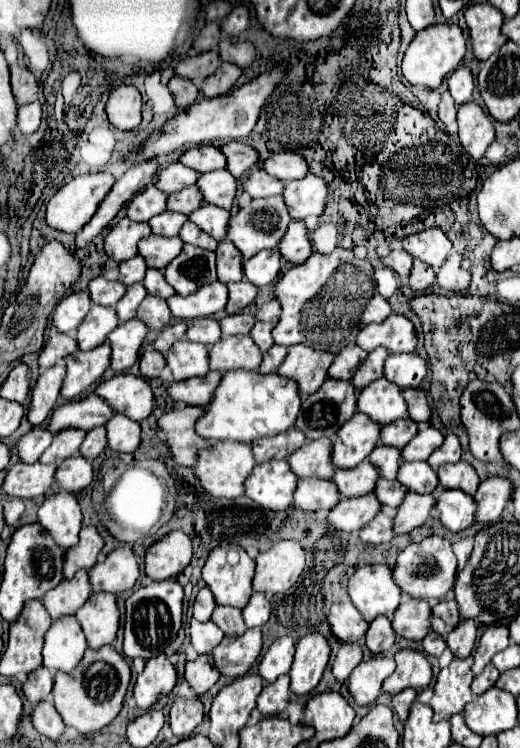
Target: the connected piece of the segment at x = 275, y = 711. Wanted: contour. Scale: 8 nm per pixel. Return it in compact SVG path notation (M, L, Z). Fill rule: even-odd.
M282 675L274 683L266 685L262 693L258 695L258 711L268 717L268 715L280 715L290 699L290 677Z

